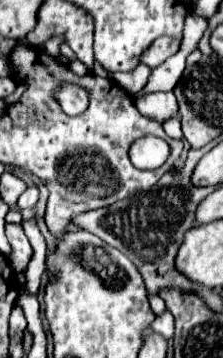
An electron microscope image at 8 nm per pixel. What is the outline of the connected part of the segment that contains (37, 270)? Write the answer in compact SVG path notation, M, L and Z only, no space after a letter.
M36 217L32 219L26 219L22 221L22 227L32 243L32 249L34 249L34 255L26 267L26 283L22 287L22 291L26 293L32 293L32 295L38 295L40 291L40 283L42 283L42 275L44 275L44 269L46 269L46 241L38 229L38 223L36 223Z

